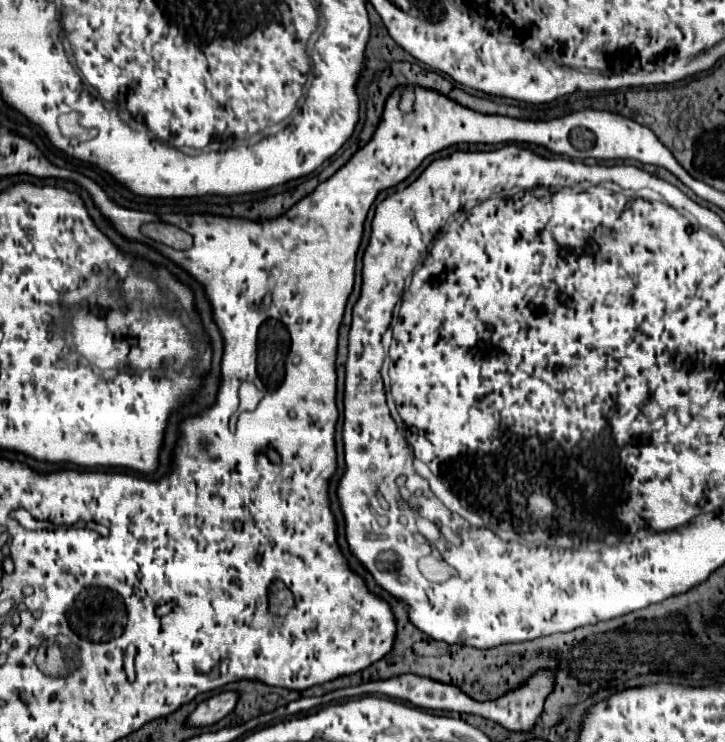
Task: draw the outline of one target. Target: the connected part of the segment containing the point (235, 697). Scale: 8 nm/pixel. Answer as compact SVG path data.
M221 692L221 694L215 694L211 696L209 700L201 702L197 706L197 710L189 716L189 724L191 726L207 726L207 724L215 724L217 720L225 718L233 708L235 704L239 702L239 692Z

